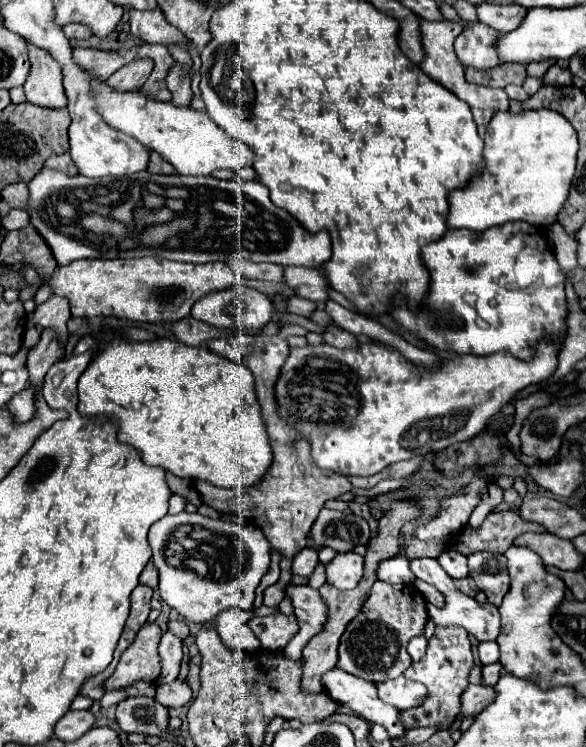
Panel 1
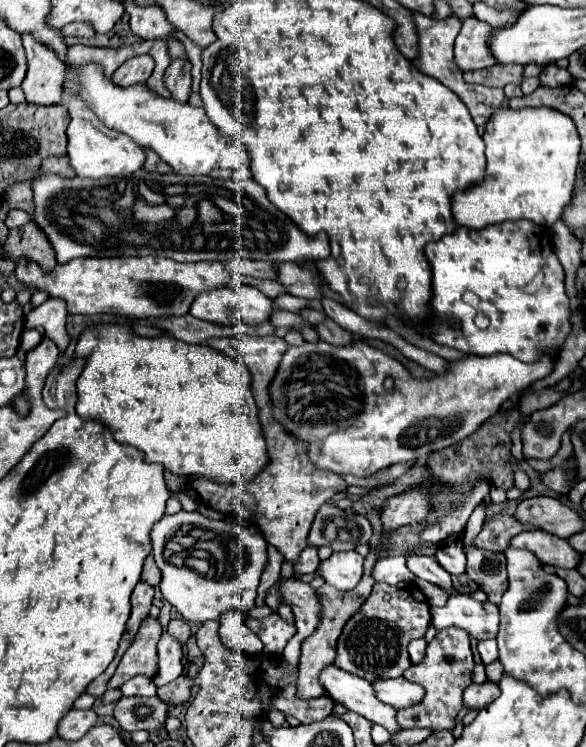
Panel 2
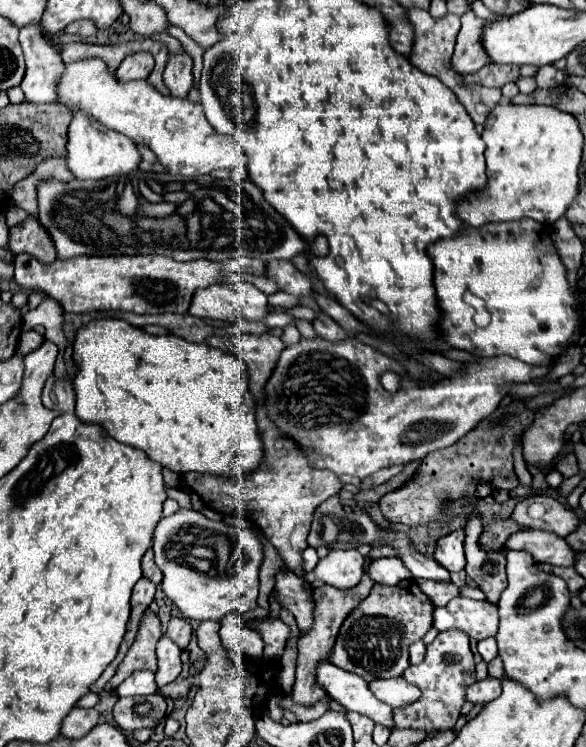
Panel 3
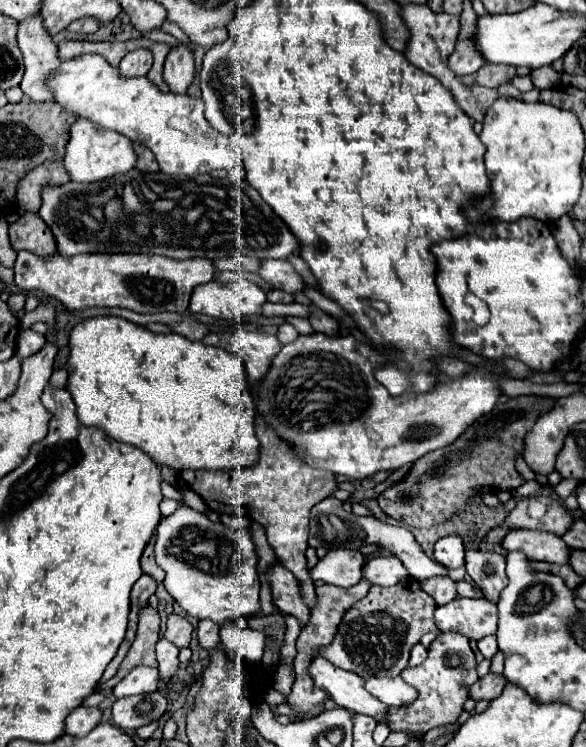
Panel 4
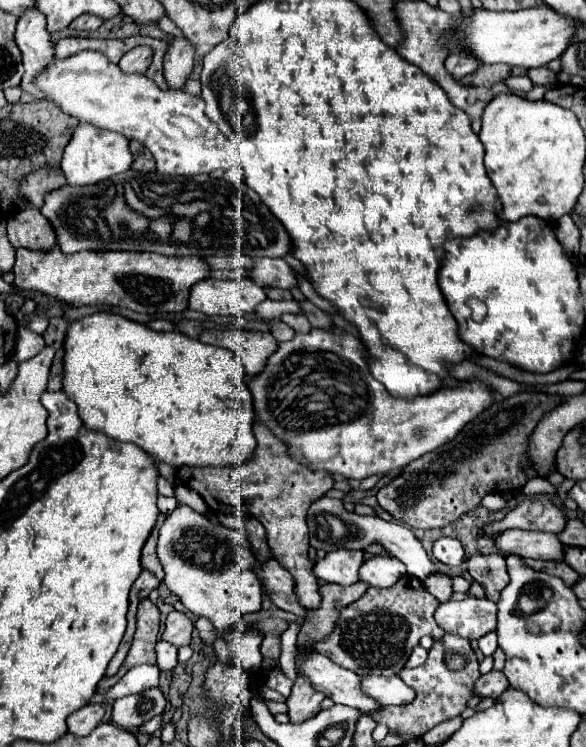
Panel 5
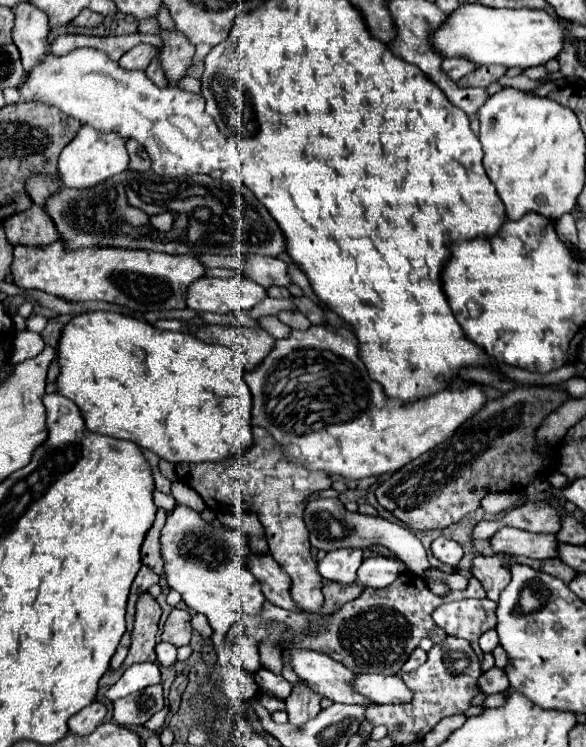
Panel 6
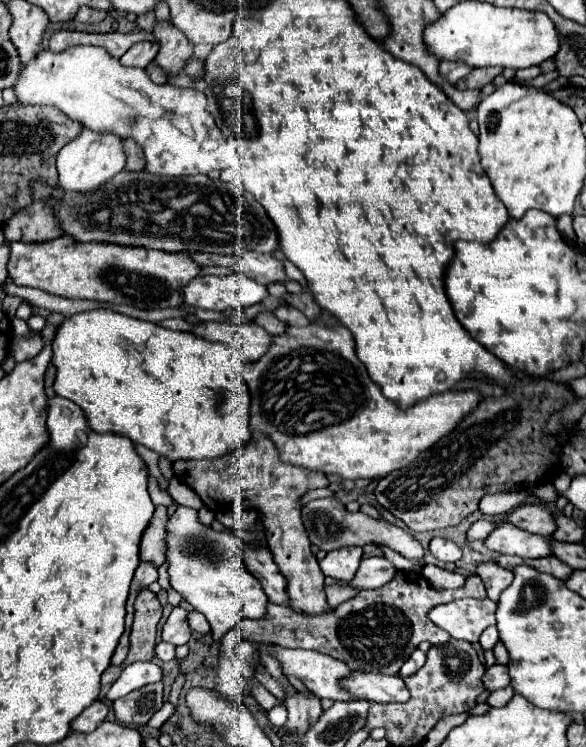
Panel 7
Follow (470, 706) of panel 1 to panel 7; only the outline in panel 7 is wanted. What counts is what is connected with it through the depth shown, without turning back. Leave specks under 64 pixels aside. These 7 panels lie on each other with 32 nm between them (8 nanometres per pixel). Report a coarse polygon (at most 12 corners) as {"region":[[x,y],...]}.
{"region":[[494,664],[484,674],[490,692],[510,684],[508,666]]}

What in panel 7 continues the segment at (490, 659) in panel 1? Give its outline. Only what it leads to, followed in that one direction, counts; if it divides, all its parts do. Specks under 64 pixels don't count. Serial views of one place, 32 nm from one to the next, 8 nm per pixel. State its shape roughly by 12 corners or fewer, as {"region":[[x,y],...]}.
{"region":[[488,626],[480,636],[484,650],[498,642],[498,628]]}

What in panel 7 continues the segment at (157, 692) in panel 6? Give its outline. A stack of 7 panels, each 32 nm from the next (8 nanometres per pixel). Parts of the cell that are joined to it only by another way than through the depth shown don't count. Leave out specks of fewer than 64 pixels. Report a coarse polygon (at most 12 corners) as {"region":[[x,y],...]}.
{"region":[[162,682],[114,702],[116,720],[142,726],[162,708]]}

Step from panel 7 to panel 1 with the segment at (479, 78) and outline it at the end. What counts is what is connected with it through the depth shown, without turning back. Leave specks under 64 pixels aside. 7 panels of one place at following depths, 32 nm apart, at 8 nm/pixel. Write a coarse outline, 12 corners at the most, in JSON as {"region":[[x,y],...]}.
{"region":[[500,64],[480,70],[484,84],[504,88],[522,84],[524,64]]}

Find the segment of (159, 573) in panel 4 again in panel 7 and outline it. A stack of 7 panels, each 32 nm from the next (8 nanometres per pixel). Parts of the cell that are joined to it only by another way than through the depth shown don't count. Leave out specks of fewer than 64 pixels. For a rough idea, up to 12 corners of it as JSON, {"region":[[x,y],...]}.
{"region":[[156,506],[140,540],[140,558],[166,560],[166,506]]}

